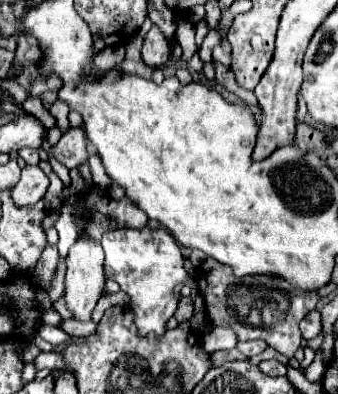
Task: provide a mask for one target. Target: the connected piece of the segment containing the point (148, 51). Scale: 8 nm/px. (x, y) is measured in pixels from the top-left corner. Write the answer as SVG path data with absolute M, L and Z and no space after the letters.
M152 27L148 35L144 37L144 47L142 47L142 61L148 67L158 67L164 61L170 59L170 47L166 47L166 39L158 27Z

